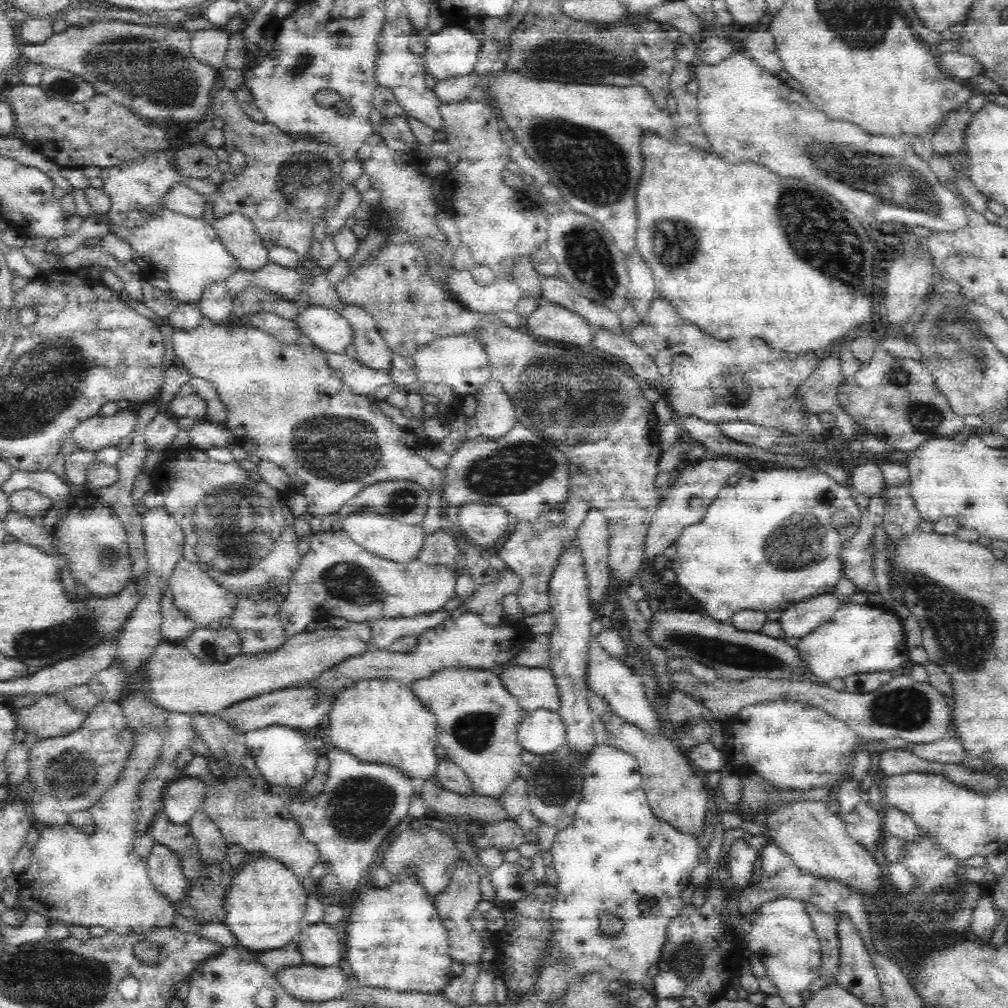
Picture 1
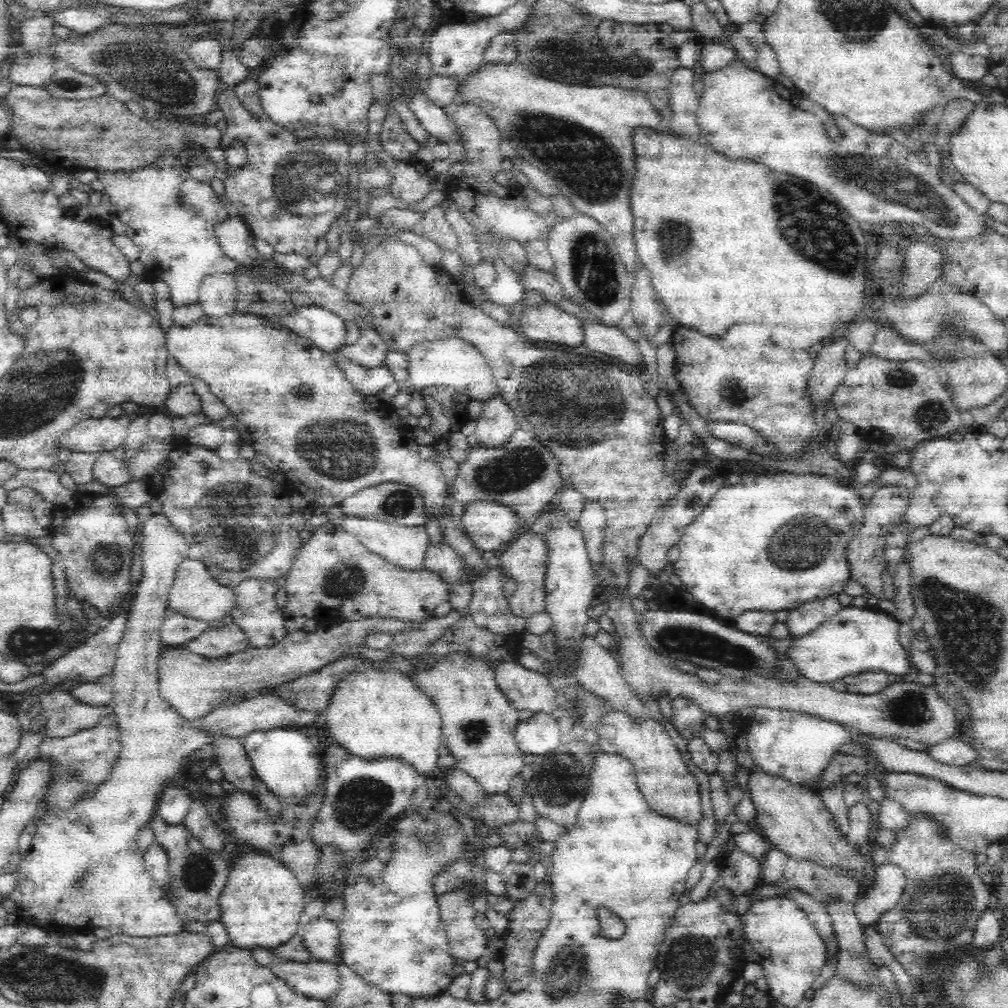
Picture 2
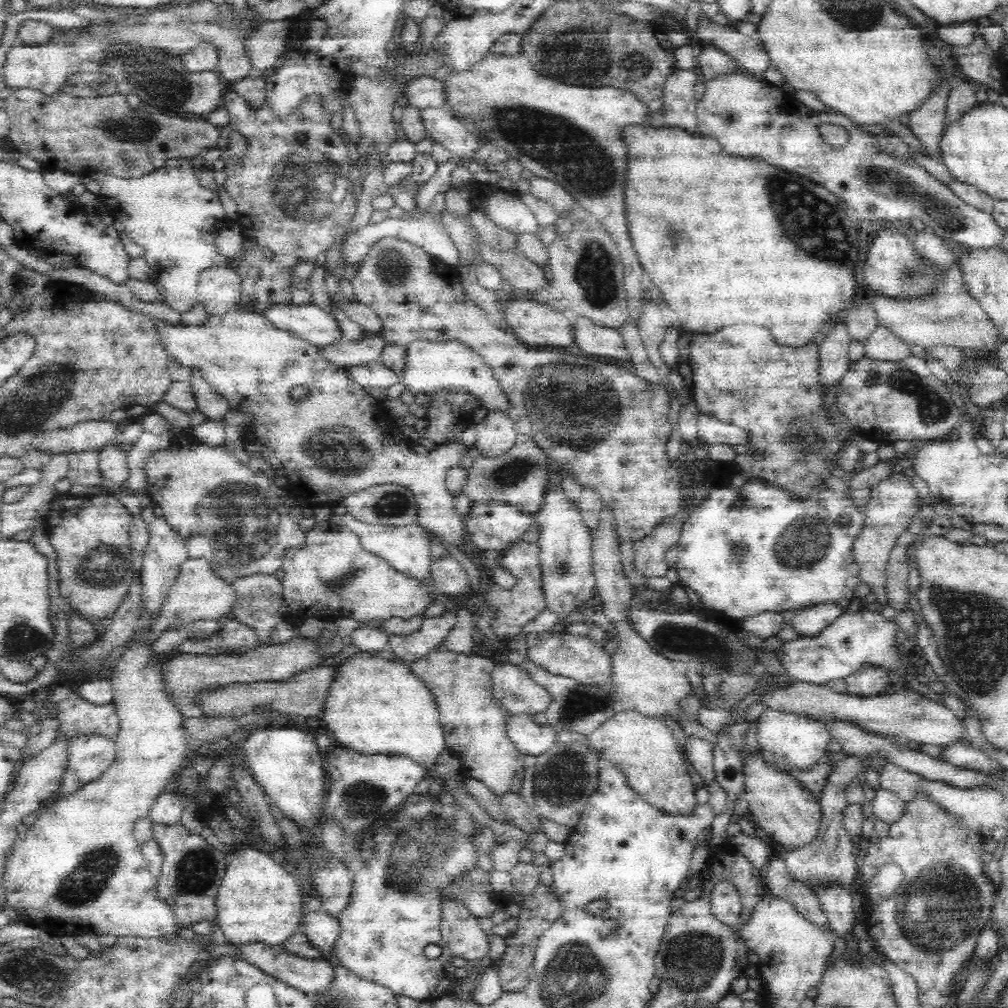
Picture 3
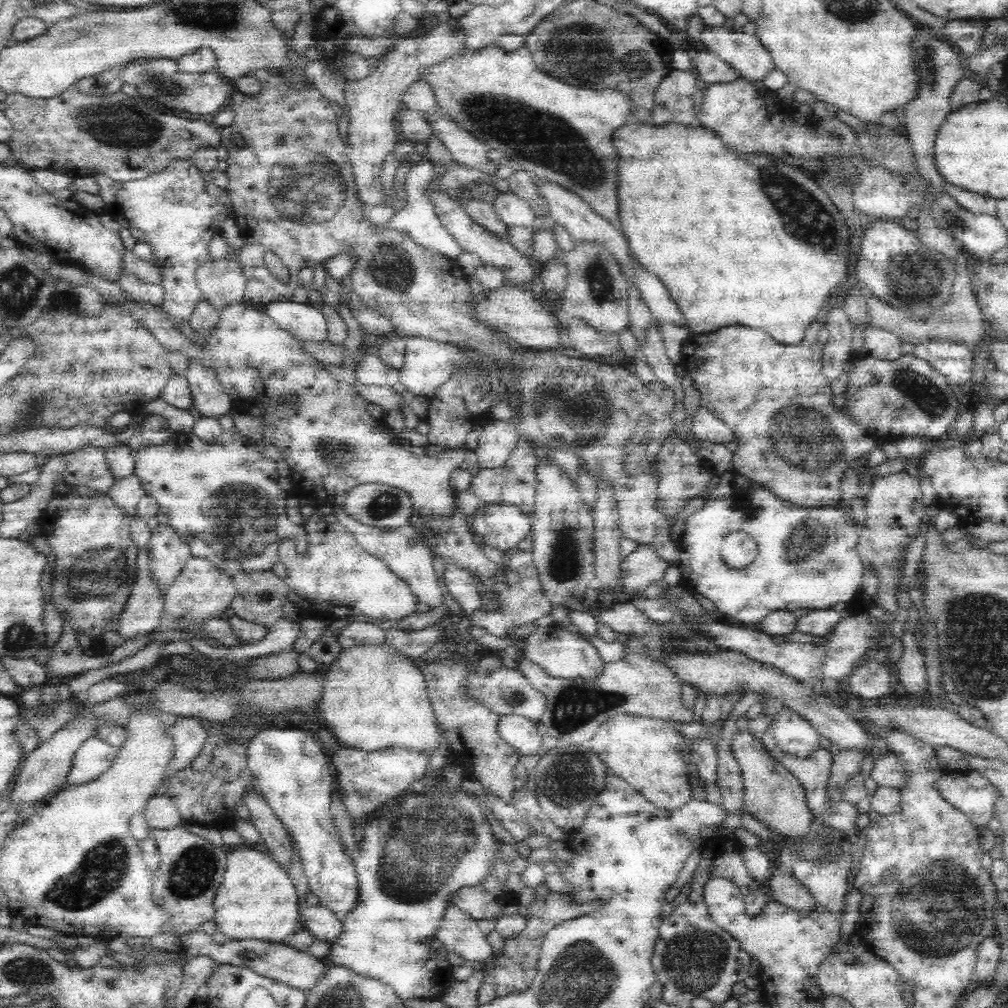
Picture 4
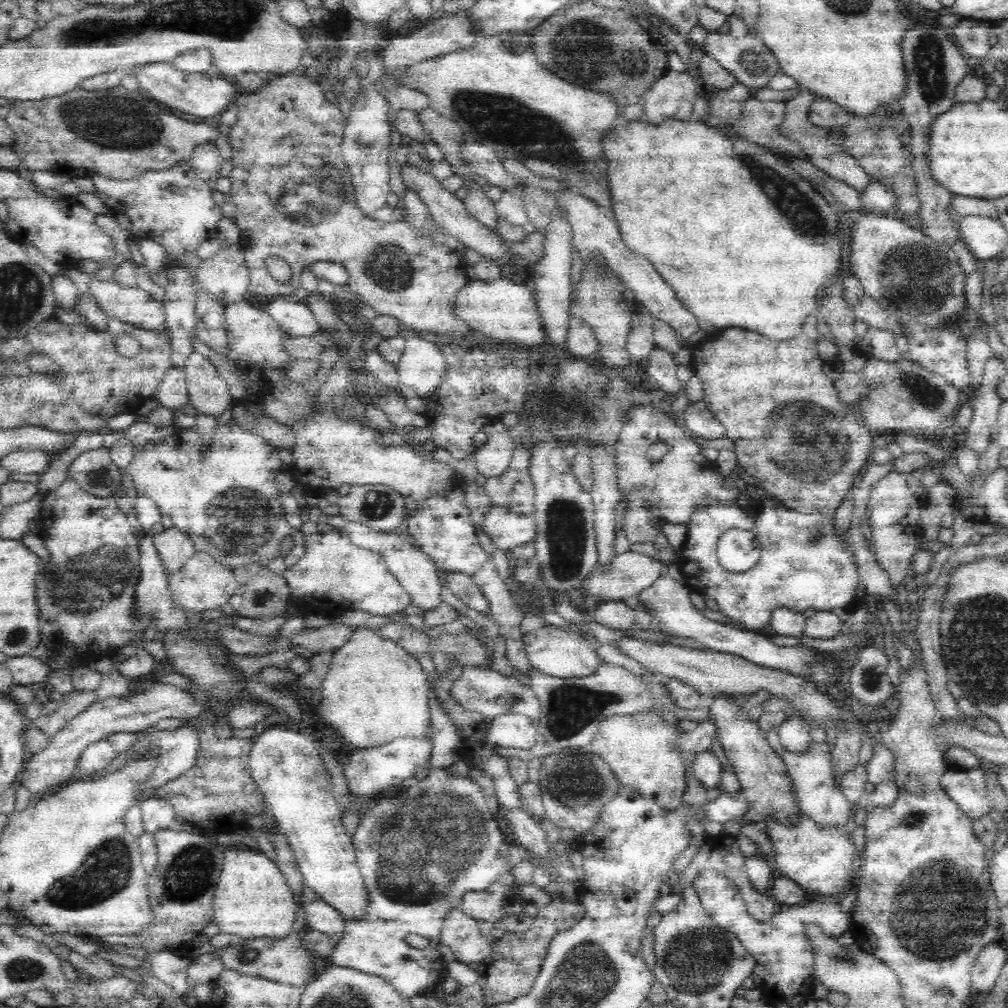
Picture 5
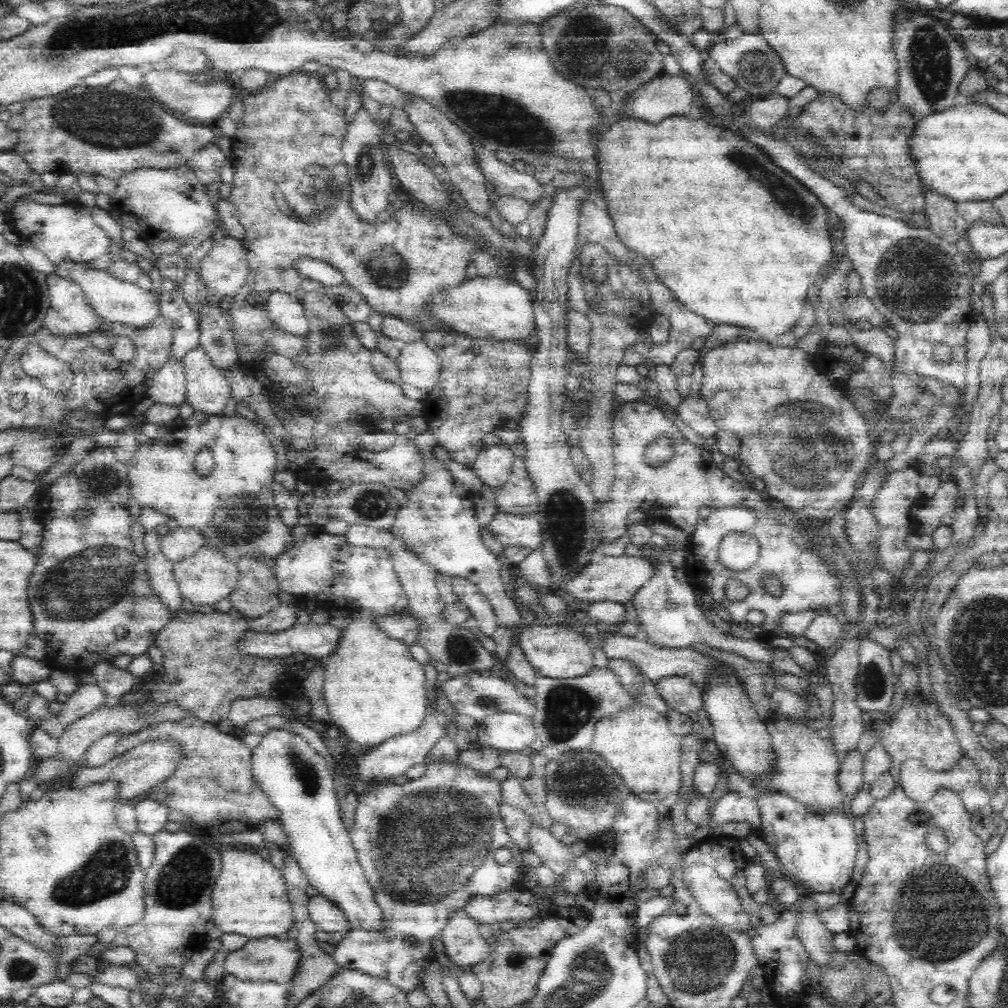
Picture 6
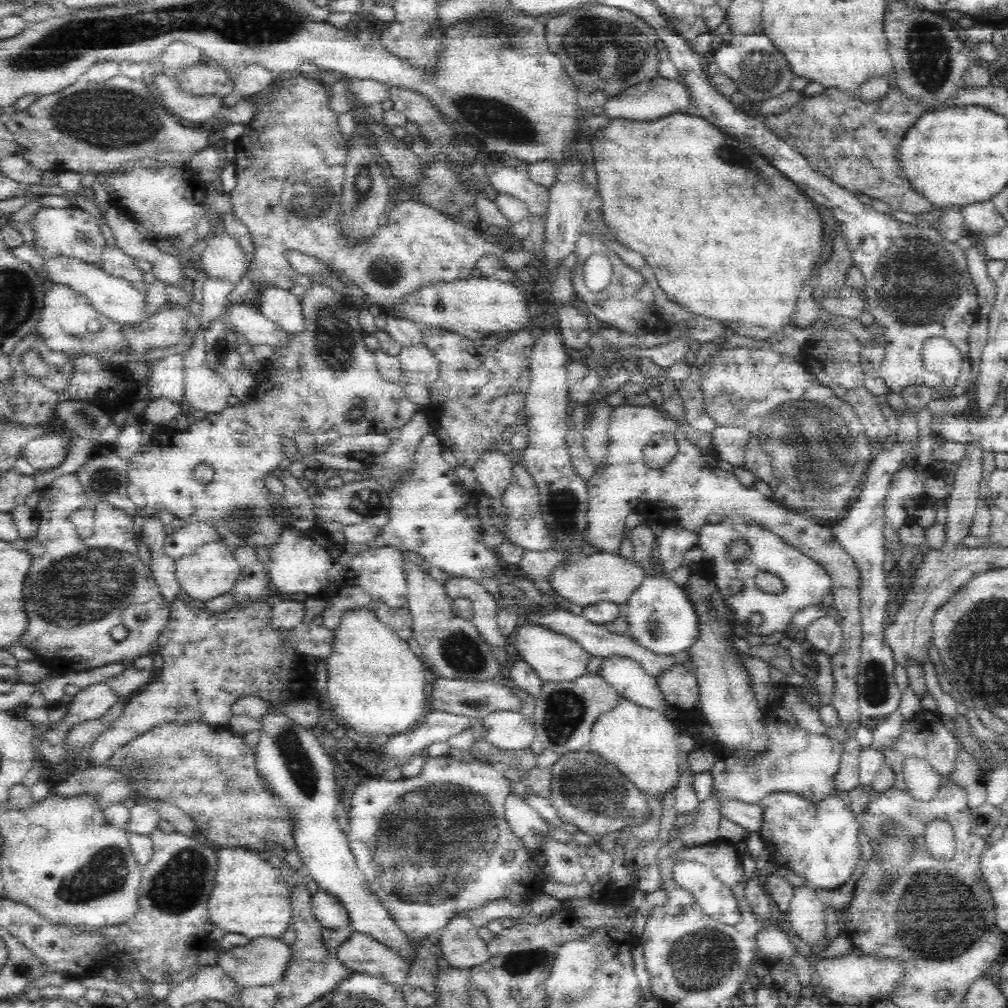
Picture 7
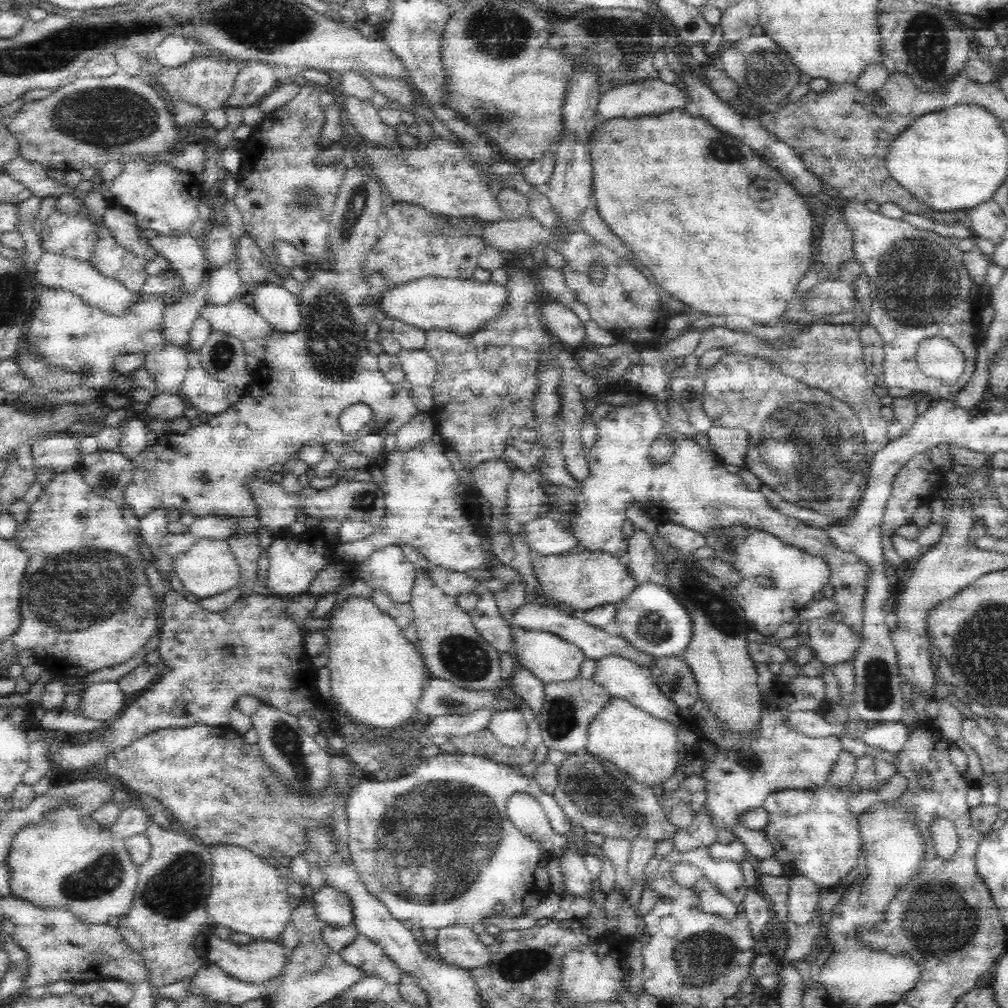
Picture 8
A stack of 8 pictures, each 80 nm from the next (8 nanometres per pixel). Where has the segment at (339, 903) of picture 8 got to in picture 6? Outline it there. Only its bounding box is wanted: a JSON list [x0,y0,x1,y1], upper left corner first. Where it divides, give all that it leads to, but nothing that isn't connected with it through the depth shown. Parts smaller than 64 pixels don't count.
[306,895,349,934]

